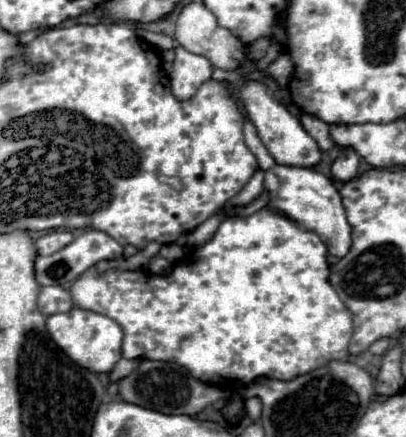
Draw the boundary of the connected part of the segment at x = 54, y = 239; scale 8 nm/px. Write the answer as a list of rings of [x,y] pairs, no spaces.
[[[58,230],[58,232],[50,232],[50,234],[44,234],[40,236],[36,242],[34,242],[34,248],[40,256],[48,256],[48,254],[54,254],[56,250],[62,250],[64,246],[68,246],[70,242],[74,240],[74,234],[68,232],[68,230]]]

